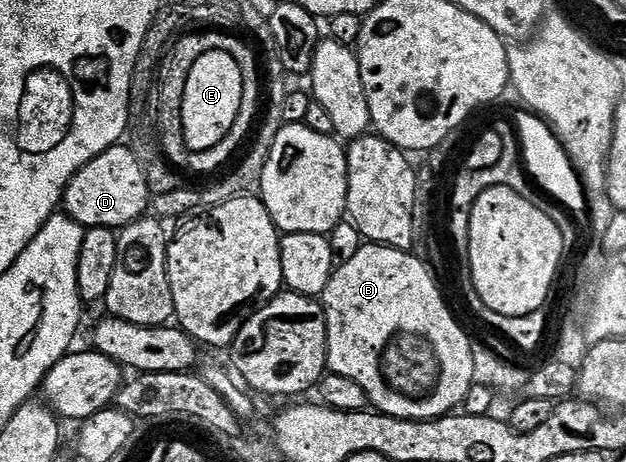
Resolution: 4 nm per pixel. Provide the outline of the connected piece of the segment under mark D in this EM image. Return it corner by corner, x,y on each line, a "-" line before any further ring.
127,146
123,147
110,148
97,158
93,158
80,172
76,172
63,192
62,207
65,209
66,215
73,217
78,224
82,224
84,229
105,227
122,230
126,224
132,224
134,220
140,219
148,211
153,193
147,188
146,176
142,173
132,149

